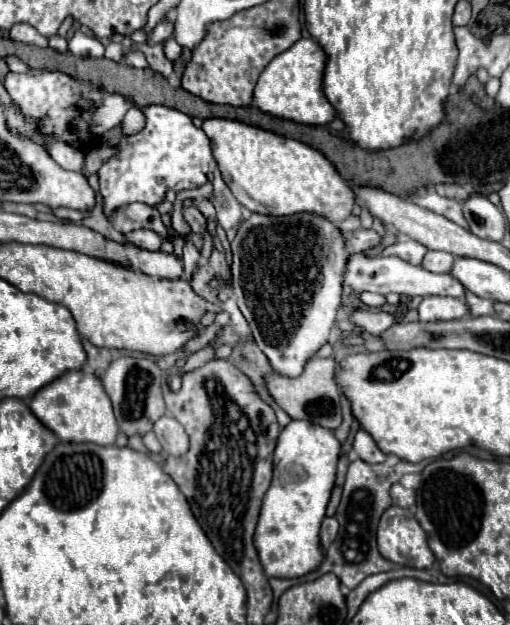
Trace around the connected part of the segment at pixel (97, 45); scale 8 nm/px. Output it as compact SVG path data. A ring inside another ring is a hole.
M75 31L67 43L69 43L69 51L77 57L101 57L105 51L105 47L99 39L89 37L83 31Z

